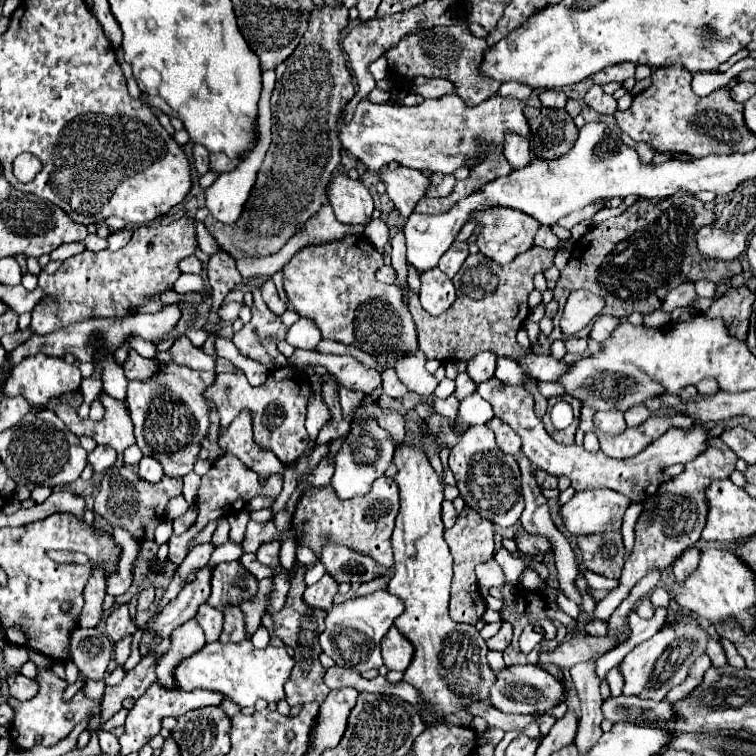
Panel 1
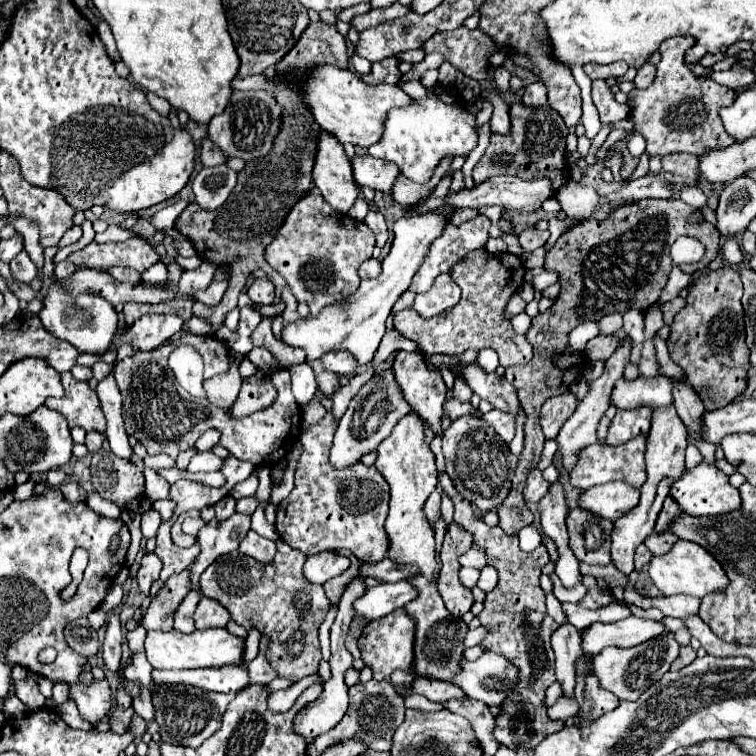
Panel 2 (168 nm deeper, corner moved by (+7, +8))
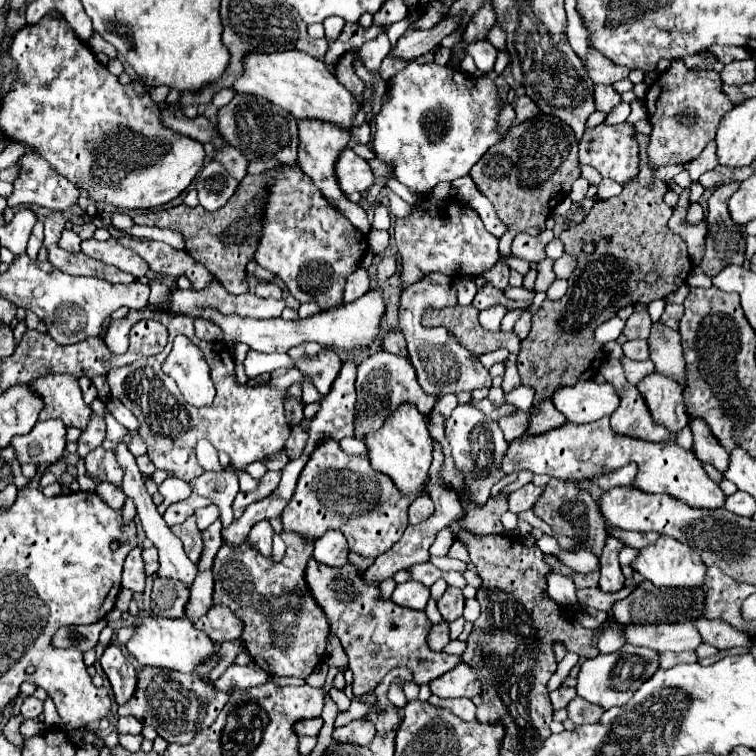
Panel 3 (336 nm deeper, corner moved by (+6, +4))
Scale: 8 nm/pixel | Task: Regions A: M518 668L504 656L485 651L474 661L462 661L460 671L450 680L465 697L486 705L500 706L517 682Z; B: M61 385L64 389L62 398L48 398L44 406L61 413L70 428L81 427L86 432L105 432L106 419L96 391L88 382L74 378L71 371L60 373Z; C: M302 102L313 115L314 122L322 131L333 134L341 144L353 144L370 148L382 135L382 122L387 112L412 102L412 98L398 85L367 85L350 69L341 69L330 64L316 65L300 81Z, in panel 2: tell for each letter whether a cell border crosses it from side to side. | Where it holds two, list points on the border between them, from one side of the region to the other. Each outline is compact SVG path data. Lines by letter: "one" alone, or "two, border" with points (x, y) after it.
A: one
B: one
C: one

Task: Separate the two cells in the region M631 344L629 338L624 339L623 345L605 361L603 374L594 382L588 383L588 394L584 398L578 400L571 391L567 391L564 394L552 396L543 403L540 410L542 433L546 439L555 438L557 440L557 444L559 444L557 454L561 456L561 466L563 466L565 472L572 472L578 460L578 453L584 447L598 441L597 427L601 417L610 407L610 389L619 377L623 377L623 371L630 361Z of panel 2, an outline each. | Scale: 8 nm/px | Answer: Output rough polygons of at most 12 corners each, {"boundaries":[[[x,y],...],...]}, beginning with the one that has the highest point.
{"boundaries":[[[629,338],[605,361],[603,374],[561,427],[557,454],[572,472],[578,453],[598,441],[610,389],[630,361]],[[571,391],[552,396],[540,410],[546,439],[557,439],[578,405]]]}

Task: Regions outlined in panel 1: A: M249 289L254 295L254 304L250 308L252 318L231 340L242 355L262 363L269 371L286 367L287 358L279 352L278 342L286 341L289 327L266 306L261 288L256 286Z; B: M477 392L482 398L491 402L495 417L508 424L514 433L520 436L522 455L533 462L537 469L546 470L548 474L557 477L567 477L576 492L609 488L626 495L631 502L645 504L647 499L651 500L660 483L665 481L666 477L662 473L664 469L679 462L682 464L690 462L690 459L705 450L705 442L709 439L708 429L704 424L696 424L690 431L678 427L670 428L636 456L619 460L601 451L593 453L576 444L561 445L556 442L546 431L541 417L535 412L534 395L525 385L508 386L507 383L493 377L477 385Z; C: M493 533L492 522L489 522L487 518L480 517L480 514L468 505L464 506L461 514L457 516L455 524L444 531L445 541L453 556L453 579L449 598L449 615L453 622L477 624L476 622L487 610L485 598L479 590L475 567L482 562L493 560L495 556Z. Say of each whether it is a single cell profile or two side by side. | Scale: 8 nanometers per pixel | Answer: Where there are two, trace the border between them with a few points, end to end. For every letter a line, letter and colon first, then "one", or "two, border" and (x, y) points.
A: one
B: one
C: one

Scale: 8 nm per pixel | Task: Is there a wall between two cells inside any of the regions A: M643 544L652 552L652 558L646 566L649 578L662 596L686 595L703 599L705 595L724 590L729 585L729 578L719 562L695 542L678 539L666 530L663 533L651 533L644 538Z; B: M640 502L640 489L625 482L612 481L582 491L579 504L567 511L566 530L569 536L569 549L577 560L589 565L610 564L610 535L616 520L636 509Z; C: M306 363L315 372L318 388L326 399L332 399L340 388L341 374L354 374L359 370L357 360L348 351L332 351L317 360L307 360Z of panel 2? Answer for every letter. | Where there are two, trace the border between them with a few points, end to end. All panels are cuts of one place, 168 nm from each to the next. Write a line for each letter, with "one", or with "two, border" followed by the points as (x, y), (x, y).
A: two, border (678, 539), (663, 553), (652, 555)
B: two, border (578, 506), (590, 510), (613, 523)
C: two, border (320, 358), (326, 369), (339, 375)

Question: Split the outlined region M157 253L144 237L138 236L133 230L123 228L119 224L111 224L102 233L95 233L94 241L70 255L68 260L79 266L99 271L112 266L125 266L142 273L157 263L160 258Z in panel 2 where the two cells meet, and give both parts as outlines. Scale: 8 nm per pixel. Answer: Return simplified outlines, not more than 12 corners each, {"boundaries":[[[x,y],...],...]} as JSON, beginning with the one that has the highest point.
{"boundaries":[[[119,224],[95,233],[94,242],[125,242],[138,237]],[[144,237],[92,241],[68,260],[102,271],[142,273],[159,260]]]}

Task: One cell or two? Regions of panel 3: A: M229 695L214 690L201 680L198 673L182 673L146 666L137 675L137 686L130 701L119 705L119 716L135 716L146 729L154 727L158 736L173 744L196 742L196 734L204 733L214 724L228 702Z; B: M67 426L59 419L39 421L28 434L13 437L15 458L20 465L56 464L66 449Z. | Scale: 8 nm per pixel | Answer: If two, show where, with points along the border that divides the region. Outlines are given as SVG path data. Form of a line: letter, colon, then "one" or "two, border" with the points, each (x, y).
A: one
B: one

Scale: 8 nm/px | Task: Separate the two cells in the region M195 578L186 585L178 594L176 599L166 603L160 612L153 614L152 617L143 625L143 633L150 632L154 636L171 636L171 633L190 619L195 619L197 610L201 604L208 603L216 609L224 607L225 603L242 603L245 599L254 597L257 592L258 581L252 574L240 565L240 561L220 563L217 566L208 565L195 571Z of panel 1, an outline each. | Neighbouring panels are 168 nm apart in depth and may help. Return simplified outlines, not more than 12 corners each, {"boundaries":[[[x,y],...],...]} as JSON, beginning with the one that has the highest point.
{"boundaries":[[[240,561],[211,572],[207,603],[216,609],[254,597],[258,581]],[[208,565],[176,599],[143,625],[143,633],[171,636],[195,619],[211,591]]]}

